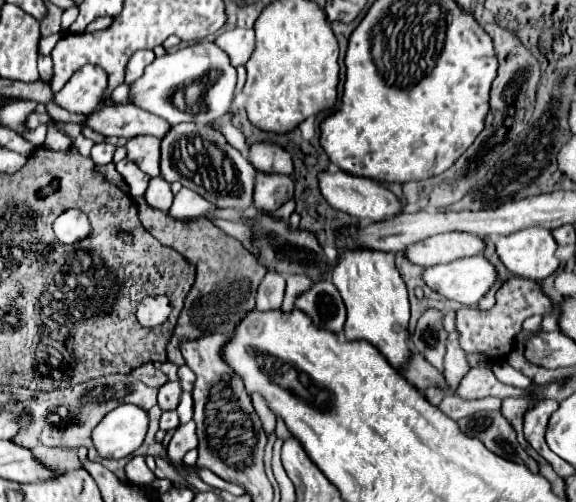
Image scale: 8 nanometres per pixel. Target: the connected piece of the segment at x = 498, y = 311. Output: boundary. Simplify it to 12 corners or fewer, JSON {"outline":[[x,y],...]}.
{"outline":[[536,282],[502,284],[490,310],[456,310],[464,352],[506,360],[528,316],[550,314]]}

